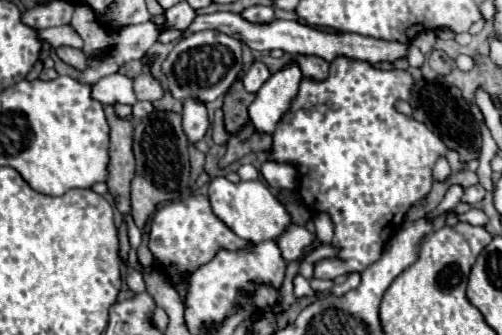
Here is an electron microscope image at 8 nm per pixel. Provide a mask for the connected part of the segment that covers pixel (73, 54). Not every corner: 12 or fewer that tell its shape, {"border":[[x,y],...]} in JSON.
{"border":[[61,46],[56,54],[77,70],[85,70],[85,54],[79,48]]}

